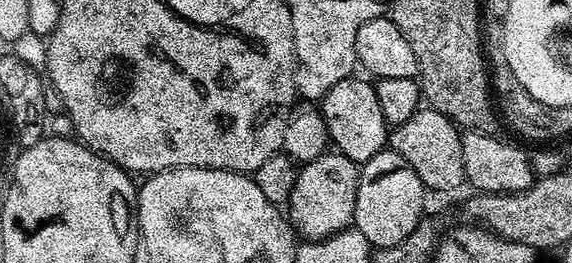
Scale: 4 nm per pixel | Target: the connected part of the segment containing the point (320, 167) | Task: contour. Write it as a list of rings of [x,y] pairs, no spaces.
[[[329,150],[314,162],[303,165],[296,173],[294,190],[286,205],[286,215],[305,241],[325,240],[352,224],[354,202],[360,193],[360,168],[355,160]]]

